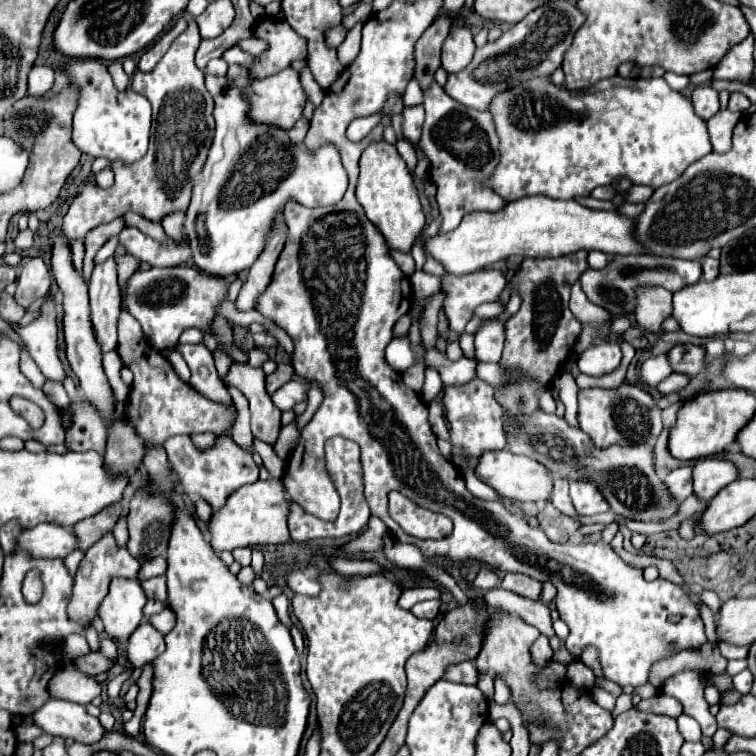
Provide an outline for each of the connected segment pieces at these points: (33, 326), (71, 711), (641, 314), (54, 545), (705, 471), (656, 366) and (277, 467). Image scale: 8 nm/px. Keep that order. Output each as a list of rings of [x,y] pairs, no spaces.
[[[49,295],[41,307],[41,317],[29,323],[27,327],[11,325],[9,327],[23,339],[29,355],[41,369],[41,373],[51,379],[63,383],[67,373],[57,357],[57,325],[55,325],[55,299]]]
[[[53,697],[39,711],[35,711],[31,719],[49,735],[71,737],[77,743],[85,743],[85,745],[103,739],[105,733],[99,719],[91,717],[83,705],[53,699]]]
[[[659,287],[635,289],[635,321],[645,331],[661,331],[661,321],[671,315],[671,291]]]
[[[39,523],[35,529],[27,529],[17,537],[17,547],[35,559],[63,559],[67,553],[77,549],[77,539],[71,527]]]
[[[701,459],[693,465],[693,493],[701,501],[713,499],[725,485],[737,479],[737,469],[725,459]]]
[[[657,355],[657,357],[649,357],[645,363],[641,363],[639,367],[639,377],[643,385],[655,387],[661,379],[665,379],[667,375],[671,375],[671,367],[667,363],[667,355]]]
[[[255,439],[253,449],[261,455],[261,459],[263,459],[263,467],[269,471],[269,475],[271,475],[273,479],[281,479],[281,477],[285,475],[285,461],[281,461],[281,459],[273,453],[271,445],[267,445],[267,443]]]

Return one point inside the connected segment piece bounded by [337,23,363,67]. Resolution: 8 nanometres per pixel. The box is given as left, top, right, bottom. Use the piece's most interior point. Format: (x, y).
(349, 49)

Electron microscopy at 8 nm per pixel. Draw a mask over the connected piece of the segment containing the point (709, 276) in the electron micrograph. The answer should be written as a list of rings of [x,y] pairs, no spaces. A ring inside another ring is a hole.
[[[703,257],[701,259],[701,265],[703,265],[703,279],[705,281],[713,281],[719,275],[719,261],[717,259]]]

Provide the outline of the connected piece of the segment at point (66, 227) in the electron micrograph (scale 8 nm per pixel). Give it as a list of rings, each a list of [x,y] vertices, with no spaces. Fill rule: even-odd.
[[[183,11],[181,17],[187,21],[187,29],[173,41],[169,51],[161,57],[153,71],[143,73],[135,71],[131,79],[131,87],[145,95],[153,105],[153,125],[151,125],[151,141],[149,151],[137,163],[125,167],[121,163],[113,165],[115,185],[109,189],[99,189],[87,183],[83,191],[69,205],[67,215],[61,221],[63,235],[69,241],[83,239],[87,231],[101,223],[109,223],[111,219],[133,211],[141,217],[161,223],[167,213],[185,211],[191,199],[193,179],[201,173],[211,137],[213,137],[213,97],[205,89],[205,75],[195,65],[195,53],[201,43],[199,29],[195,25],[195,17],[189,11]]]

